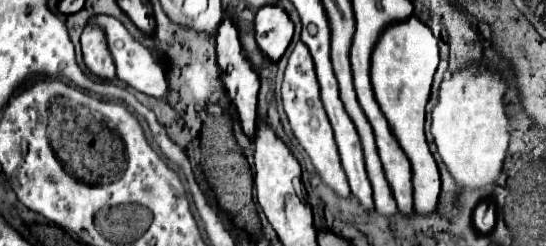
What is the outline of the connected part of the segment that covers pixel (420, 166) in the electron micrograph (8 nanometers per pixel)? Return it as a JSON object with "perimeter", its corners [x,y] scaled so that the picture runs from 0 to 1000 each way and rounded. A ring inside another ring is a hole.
{"perimeter":[[[749,69],[734,93],[712,102],[698,159],[690,167],[679,232],[679,346],[687,402],[720,524],[734,606],[753,654],[756,695],[756,825],[760,858],[775,882],[789,882],[800,858],[800,817],[808,785],[808,728],[800,663],[778,573],[778,435],[786,419],[793,313],[804,264],[804,191],[789,118],[775,102],[764,69]]]}

